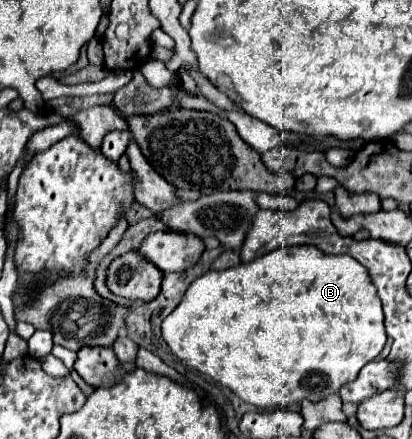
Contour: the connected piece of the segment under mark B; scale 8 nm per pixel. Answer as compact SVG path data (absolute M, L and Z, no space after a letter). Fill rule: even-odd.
M288 246L288 248L278 248L272 250L260 258L254 258L246 264L226 268L226 270L210 270L198 280L194 280L182 302L162 320L162 336L166 338L166 344L170 350L188 366L196 368L202 374L208 374L212 380L220 382L222 386L230 388L234 394L238 394L244 402L250 402L258 408L278 408L278 406L288 406L294 402L310 400L310 402L320 402L328 398L330 394L336 394L344 384L356 380L358 372L362 366L372 362L384 348L386 344L386 332L384 332L384 316L382 316L382 306L380 298L376 296L376 288L370 280L368 270L356 262L352 256L336 256L336 254L326 254L320 252L316 246Z

